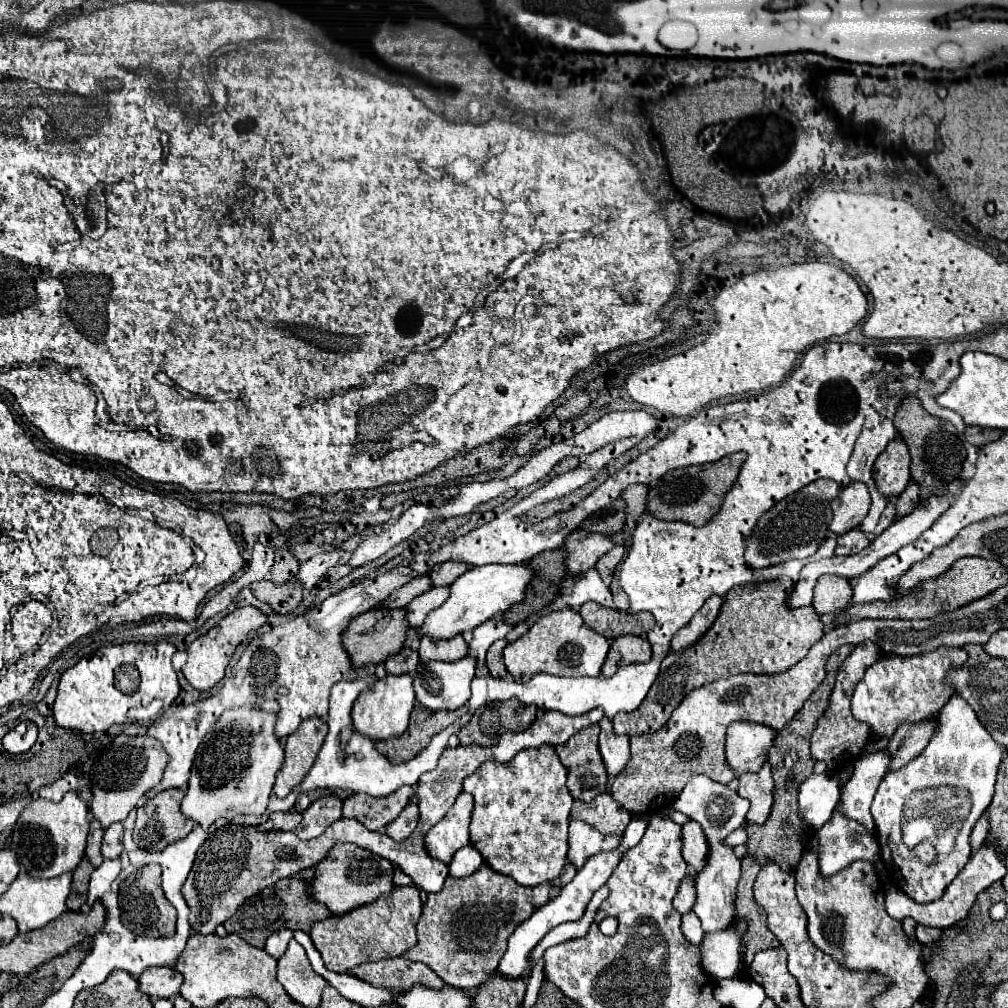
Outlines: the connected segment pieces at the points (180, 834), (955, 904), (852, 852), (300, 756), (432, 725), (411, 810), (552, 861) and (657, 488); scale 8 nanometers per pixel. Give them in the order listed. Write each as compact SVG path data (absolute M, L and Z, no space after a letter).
M178 788L164 790L138 808L134 842L148 852L160 852L168 844L184 838L196 826L180 812L184 792Z
M982 846L974 856L970 856L968 864L962 868L962 872L952 880L952 884L944 890L944 896L934 900L934 902L914 902L912 898L906 898L906 894L902 894L902 890L898 890L898 886L890 886L886 890L886 912L896 918L902 920L904 916L912 916L918 924L926 924L926 926L934 926L934 928L950 928L956 922L960 922L962 918L966 918L966 914L970 912L972 904L976 902L976 896L986 890L990 884L1002 880L1006 874L1006 866L1004 860L1000 858L1000 854L994 852L992 846Z
M834 810L832 818L814 832L814 838L818 842L818 866L820 866L820 874L824 878L834 876L836 872L844 870L846 866L850 866L856 860L876 862L880 858L880 846L874 840L874 836L868 834L868 830L860 822L848 820L842 814L838 814L838 810Z
M310 718L304 720L294 734L288 736L284 748L286 758L280 766L280 772L276 774L274 784L274 794L278 798L286 798L304 780L322 748L326 734L328 734L326 722Z
M416 702L412 716L410 716L410 726L408 730L398 736L398 738L390 738L386 742L376 742L376 750L380 754L384 754L390 762L400 764L400 762L408 762L410 758L414 758L422 748L426 748L432 740L434 734L442 732L444 728L448 728L450 724L454 724L462 714L466 714L468 708L458 708L458 710L430 710L424 708L422 704Z
M410 802L402 810L402 814L394 822L390 822L386 826L386 834L392 840L404 840L404 838L408 838L414 832L416 826L418 826L418 806L414 802Z
M552 746L528 748L510 762L484 762L464 780L464 792L474 796L470 842L496 872L512 876L522 886L538 886L560 876L568 852L568 822L574 798L566 786L568 770Z
M738 452L738 454L724 456L718 462L666 472L648 492L648 504L646 504L648 512L654 518L660 518L666 522L678 520L678 522L686 522L692 526L704 526L720 510L722 498L732 488L738 476L738 470L744 462L742 458L746 458L746 454L742 456L742 452Z

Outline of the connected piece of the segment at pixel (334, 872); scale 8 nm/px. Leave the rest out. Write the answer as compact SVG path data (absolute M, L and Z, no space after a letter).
M336 844L328 856L316 866L316 880L312 882L312 896L318 898L318 902L324 902L330 906L328 910L334 916L346 914L362 904L370 904L378 900L380 896L392 894L394 882L394 864L382 856L376 856L360 846L354 844Z

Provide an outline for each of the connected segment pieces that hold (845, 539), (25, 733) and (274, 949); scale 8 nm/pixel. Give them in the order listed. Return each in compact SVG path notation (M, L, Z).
M854 528L842 536L838 536L838 546L836 546L836 554L858 554L862 548L866 548L870 544L868 536L860 530L860 528Z
M26 720L26 722L20 722L16 728L12 728L4 736L2 744L4 744L4 748L8 752L22 754L22 752L28 752L34 746L36 738L38 738L38 726L34 722L28 722Z
M278 930L270 934L270 938L266 940L266 952L274 958L280 958L286 952L290 938L292 938L292 930Z

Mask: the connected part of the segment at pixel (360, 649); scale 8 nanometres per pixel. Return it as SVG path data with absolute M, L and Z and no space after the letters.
M370 610L366 614L356 616L350 626L344 630L342 634L342 642L344 642L344 650L348 652L352 666L354 668L366 668L370 664L380 664L384 662L388 656L396 654L406 640L406 632L408 632L408 624L404 622L404 610Z

